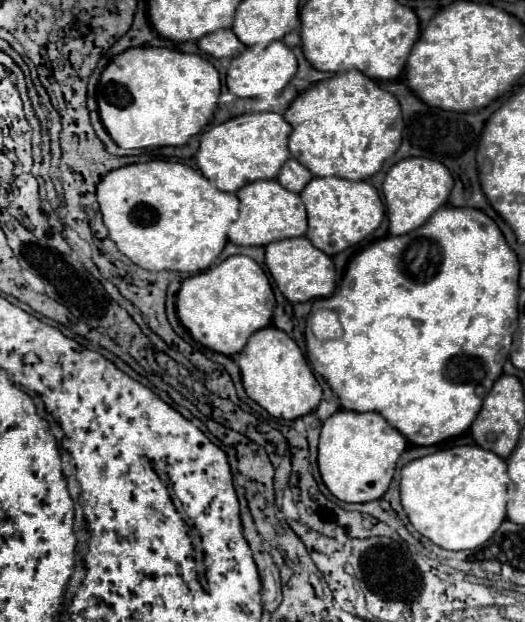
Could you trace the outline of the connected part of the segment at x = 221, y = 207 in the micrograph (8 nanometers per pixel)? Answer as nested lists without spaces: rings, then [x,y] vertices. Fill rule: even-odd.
[[[149,161],[115,169],[97,189],[99,209],[111,239],[123,255],[147,271],[199,273],[209,269],[227,243],[227,229],[239,217],[235,193],[223,193],[199,171],[175,161]]]

